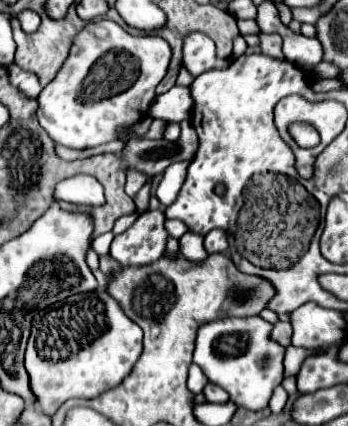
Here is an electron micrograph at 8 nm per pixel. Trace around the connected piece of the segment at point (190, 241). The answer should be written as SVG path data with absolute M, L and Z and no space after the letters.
M189 230L189 234L183 234L181 236L181 248L179 248L179 254L189 258L191 262L201 262L207 258L207 252L205 252L205 246L203 246L203 236L199 234L193 234Z

